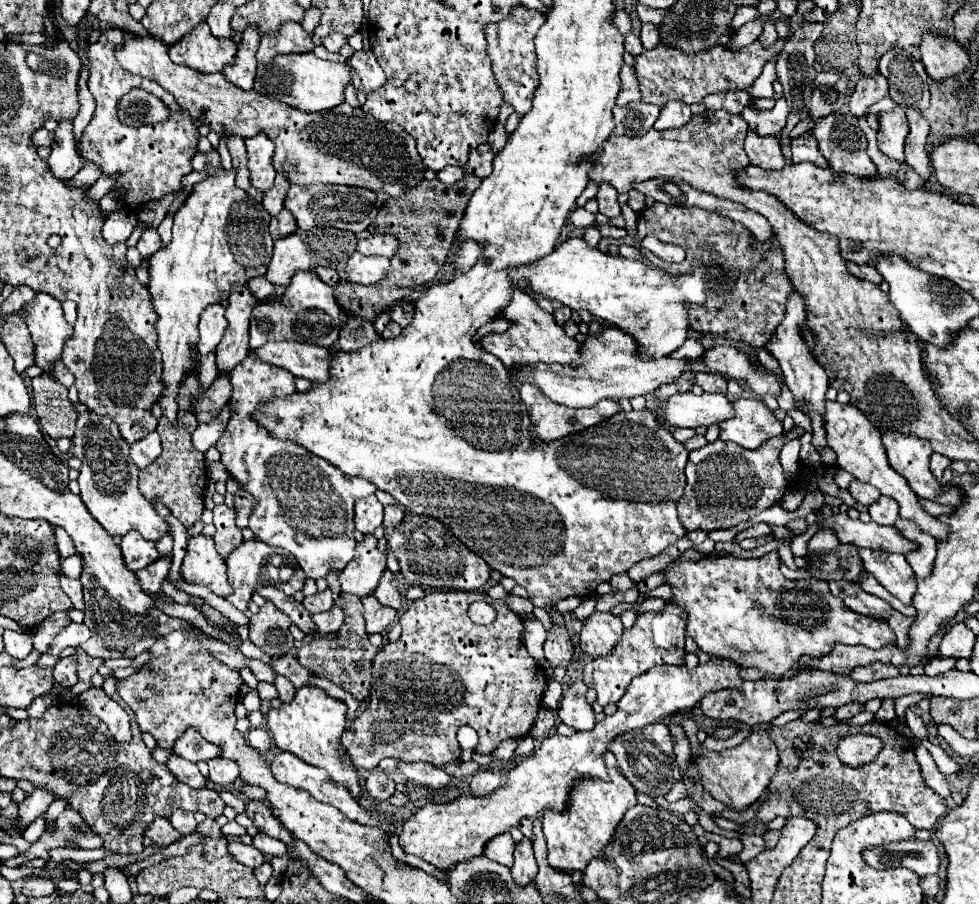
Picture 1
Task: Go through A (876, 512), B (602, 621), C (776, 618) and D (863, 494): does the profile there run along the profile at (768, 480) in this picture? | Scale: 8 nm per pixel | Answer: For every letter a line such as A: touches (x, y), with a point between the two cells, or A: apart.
A: apart
B: apart
C: apart
D: apart

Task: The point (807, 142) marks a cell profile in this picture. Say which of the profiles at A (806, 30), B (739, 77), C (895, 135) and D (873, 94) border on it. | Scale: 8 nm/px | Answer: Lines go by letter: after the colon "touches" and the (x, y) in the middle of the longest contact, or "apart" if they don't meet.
A: touches (791, 151)
B: apart
C: apart
D: apart

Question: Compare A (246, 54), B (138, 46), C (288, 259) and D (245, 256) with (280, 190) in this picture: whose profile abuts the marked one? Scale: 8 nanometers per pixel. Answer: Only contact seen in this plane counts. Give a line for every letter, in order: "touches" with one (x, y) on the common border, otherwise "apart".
A: apart
B: touches (286, 176)
C: apart
D: touches (265, 209)

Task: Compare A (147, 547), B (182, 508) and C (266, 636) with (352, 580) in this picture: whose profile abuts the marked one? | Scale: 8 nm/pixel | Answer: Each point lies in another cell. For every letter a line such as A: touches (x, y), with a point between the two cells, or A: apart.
A: apart
B: apart
C: apart

